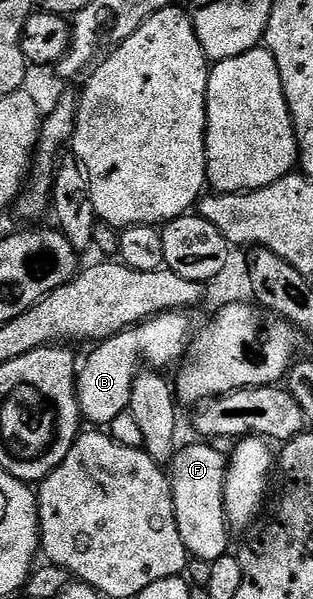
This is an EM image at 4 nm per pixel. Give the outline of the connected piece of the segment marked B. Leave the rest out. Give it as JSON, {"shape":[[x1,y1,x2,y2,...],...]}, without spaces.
{"shape":[[177,310,158,314,129,330,122,330,120,334,102,339,92,349,96,350,88,356,87,363,78,367,75,386,75,391,79,394,80,415,86,421,88,418,92,427,110,427,111,422,117,420,117,416,128,413,135,376,141,370,139,361,148,362,146,365,151,368,171,365,174,367,186,355,193,337,191,322,187,317,186,313]]}

